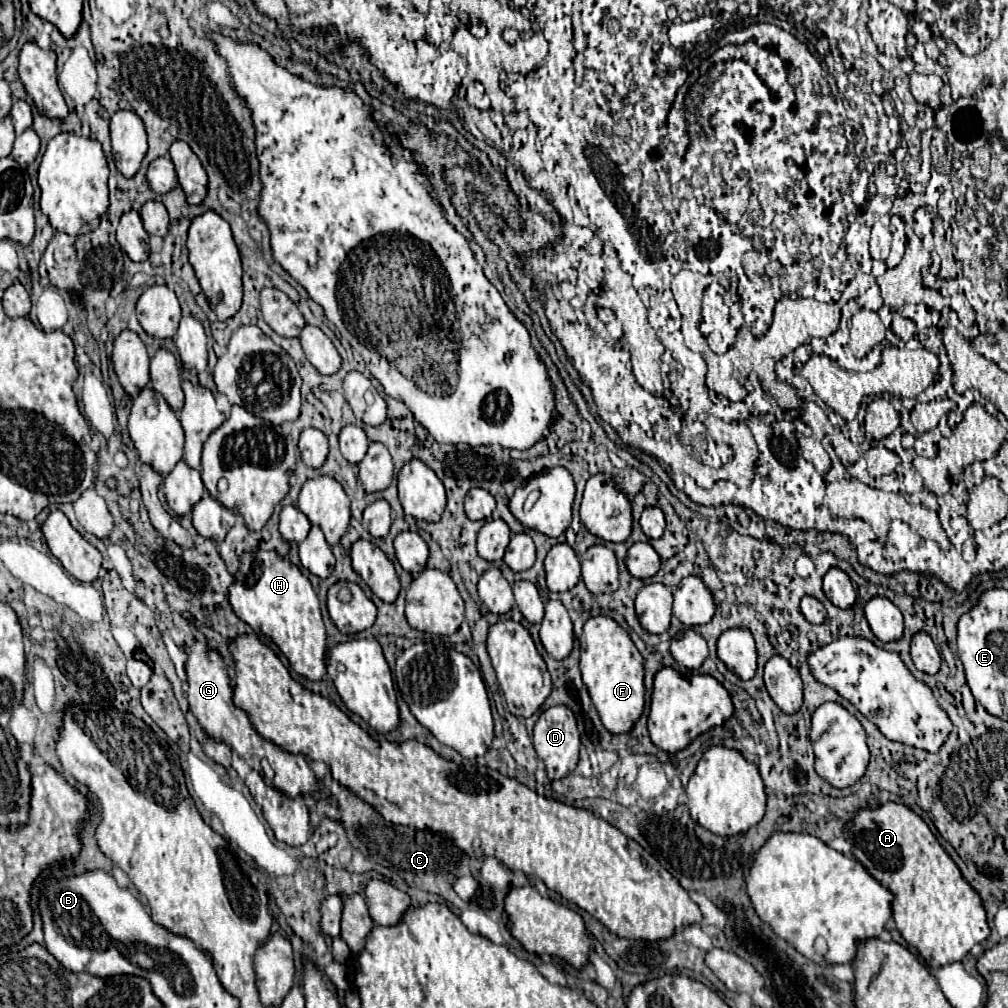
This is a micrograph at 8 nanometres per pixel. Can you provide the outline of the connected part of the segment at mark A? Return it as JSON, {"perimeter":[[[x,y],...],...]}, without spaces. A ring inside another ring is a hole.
{"perimeter":[[[898,803],[862,809],[848,823],[846,833],[850,835],[852,855],[896,895],[896,927],[932,969],[962,961],[974,945],[988,939],[990,927],[982,897],[962,877],[958,865],[914,811]]]}

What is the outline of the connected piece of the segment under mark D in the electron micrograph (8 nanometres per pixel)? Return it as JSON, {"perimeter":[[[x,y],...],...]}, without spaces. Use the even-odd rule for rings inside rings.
{"perimeter":[[[556,705],[546,709],[534,725],[534,749],[544,761],[550,779],[562,779],[574,771],[578,763],[580,733],[574,713]]]}

